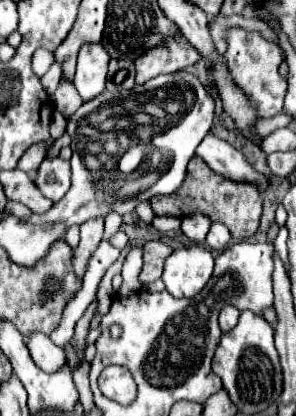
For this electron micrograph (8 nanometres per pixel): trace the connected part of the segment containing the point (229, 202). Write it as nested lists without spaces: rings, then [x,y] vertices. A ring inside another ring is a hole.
[[[195,157],[188,163],[187,177],[181,183],[181,189],[177,189],[177,193],[171,195],[153,197],[151,207],[153,211],[159,209],[157,215],[171,215],[171,217],[185,217],[195,211],[205,213],[211,217],[211,221],[223,223],[231,231],[231,237],[239,241],[239,239],[249,239],[257,233],[261,211],[263,211],[263,199],[257,185],[249,181],[223,179],[221,175],[213,173],[200,157]],[[179,211],[187,211],[187,213],[179,213]]]

